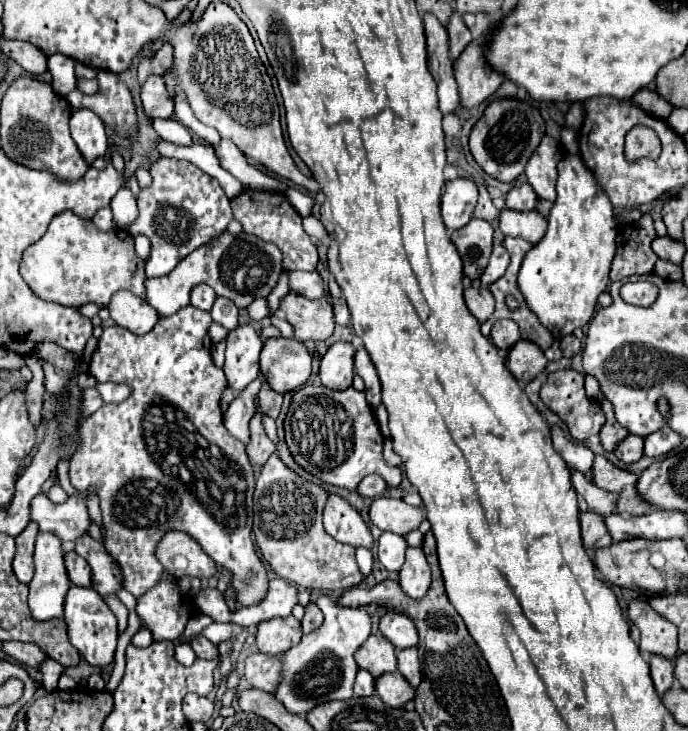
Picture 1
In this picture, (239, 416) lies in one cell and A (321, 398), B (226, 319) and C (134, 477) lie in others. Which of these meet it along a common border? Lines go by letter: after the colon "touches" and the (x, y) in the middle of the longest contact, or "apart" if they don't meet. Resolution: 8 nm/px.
A: apart
B: apart
C: touches (230, 433)

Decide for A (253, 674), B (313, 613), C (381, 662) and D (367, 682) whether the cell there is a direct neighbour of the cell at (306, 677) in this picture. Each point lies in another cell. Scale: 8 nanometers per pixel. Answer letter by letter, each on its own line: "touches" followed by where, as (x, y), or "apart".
A: touches (282, 674)
B: touches (321, 611)
C: touches (355, 652)
D: touches (355, 682)

